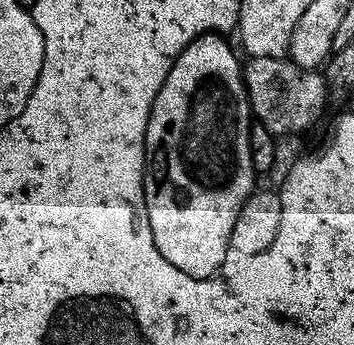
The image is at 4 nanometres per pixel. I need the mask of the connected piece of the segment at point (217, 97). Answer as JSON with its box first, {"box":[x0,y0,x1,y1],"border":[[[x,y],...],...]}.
{"box":[145,33,255,279],"border":[[[217,33],[200,35],[171,65],[171,73],[167,73],[167,81],[159,89],[159,93],[153,102],[153,108],[147,121],[147,133],[145,134],[145,204],[147,205],[147,217],[151,221],[151,237],[155,237],[155,245],[175,269],[187,273],[187,277],[196,279],[212,279],[218,274],[223,261],[231,253],[229,242],[231,241],[231,229],[235,229],[235,217],[239,217],[239,209],[247,201],[247,197],[253,194],[255,184],[255,172],[251,165],[251,141],[249,140],[249,125],[251,122],[251,108],[249,106],[249,94],[245,92],[245,80],[243,78],[242,60],[237,60],[235,52],[229,48],[228,38]]]}

